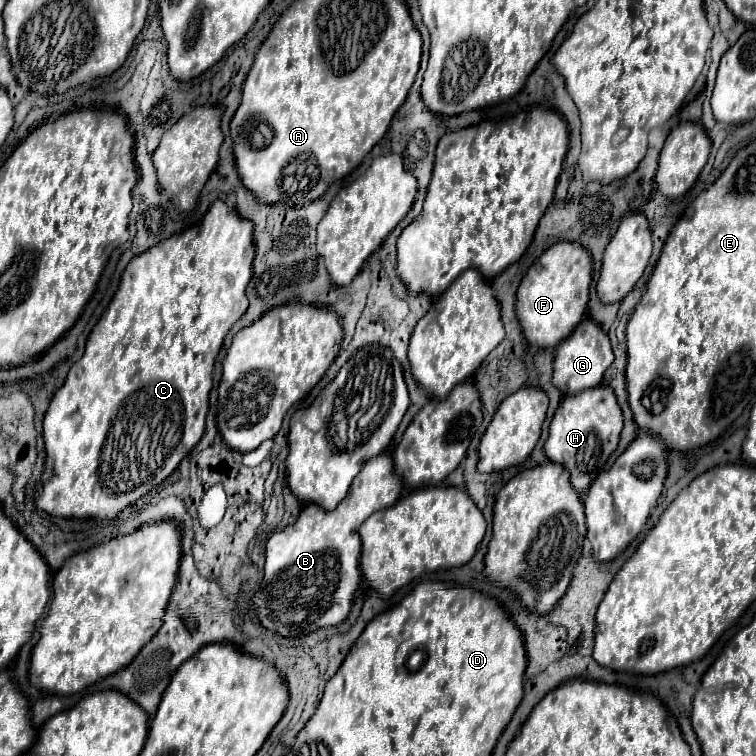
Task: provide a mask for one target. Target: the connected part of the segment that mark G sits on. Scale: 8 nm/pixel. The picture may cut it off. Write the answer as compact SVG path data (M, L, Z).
M585 319L579 323L579 327L557 345L555 349L555 371L553 371L553 385L561 389L565 395L575 395L579 391L597 387L603 379L605 369L613 363L613 351L609 345L607 333L593 321Z

